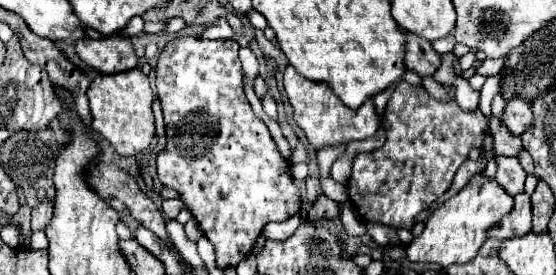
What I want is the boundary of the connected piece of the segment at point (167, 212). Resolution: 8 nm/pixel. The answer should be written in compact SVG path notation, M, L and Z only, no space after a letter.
M163 200L163 216L165 216L165 220L175 218L181 212L181 208L183 208L183 202L179 202L179 200Z

